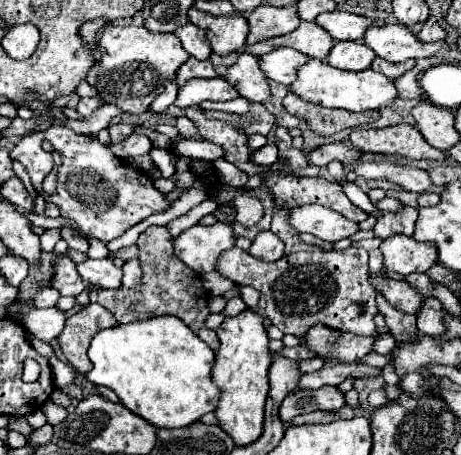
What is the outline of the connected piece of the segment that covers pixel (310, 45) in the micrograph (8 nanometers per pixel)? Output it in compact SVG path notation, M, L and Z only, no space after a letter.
M301 22L299 28L293 34L285 34L281 38L271 38L271 40L263 40L257 42L253 46L243 46L239 52L271 52L273 48L281 48L281 46L291 46L295 50L301 50L303 54L311 56L311 58L319 58L323 60L329 50L333 48L333 38L329 36L329 32L325 32L319 24L315 22Z

